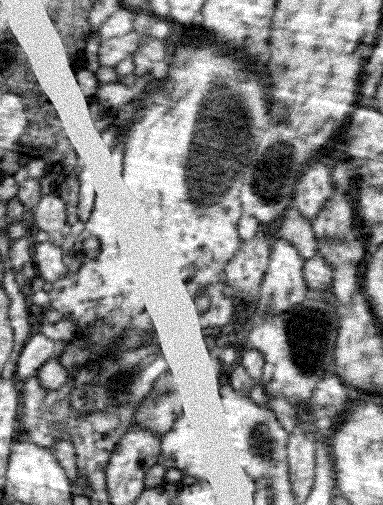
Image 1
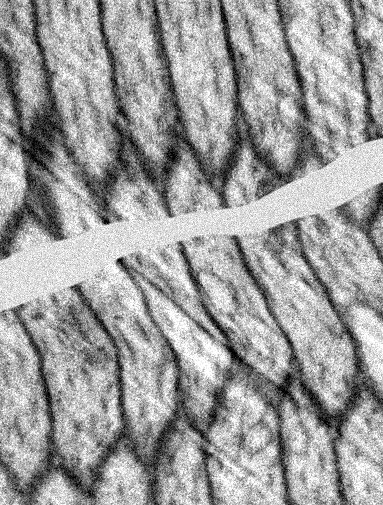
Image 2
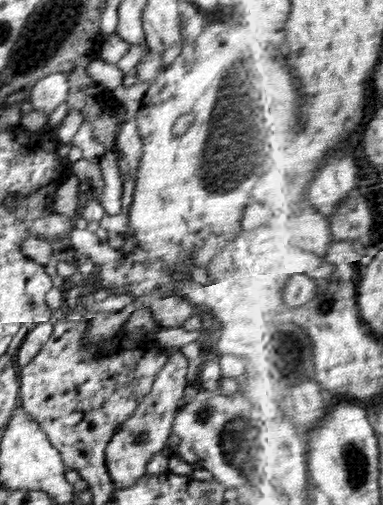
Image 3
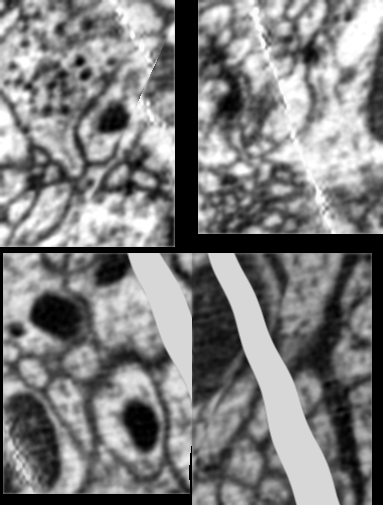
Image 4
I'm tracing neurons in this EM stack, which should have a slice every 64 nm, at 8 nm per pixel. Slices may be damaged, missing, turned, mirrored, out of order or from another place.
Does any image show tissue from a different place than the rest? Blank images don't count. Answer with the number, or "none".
2

